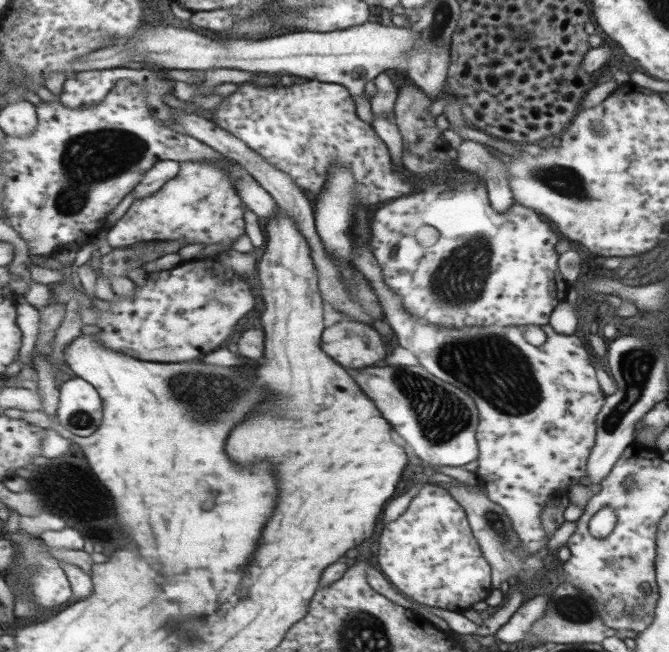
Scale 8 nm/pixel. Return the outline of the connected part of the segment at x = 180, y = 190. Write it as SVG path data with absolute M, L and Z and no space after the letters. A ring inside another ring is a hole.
M186 164L184 170L180 170L180 174L174 180L166 182L164 186L160 192L148 196L146 200L138 200L136 202L138 206L132 206L108 228L107 238L112 248L127 247L140 241L180 240L180 238L194 244L200 244L200 242L232 244L240 234L246 232L244 220L242 220L244 204L240 202L238 192L230 184L226 170L222 166ZM214 214L216 214L218 226L232 226L232 234L202 234L202 230L206 232L208 226L214 226ZM234 222L236 222L236 228L234 228Z

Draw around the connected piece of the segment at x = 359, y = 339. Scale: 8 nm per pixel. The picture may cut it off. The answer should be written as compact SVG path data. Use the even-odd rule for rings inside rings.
M342 319L326 327L322 347L330 358L346 369L378 364L386 356L382 337L368 324Z

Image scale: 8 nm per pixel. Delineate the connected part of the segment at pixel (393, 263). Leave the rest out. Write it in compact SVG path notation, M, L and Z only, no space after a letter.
M472 179L471 181L440 181L431 185L424 184L421 189L416 189L413 193L379 204L374 213L373 236L371 237L370 248L372 248L378 264L382 267L387 285L397 295L402 296L406 310L410 314L422 316L429 323L454 328L490 325L524 326L525 324L534 324L541 327L548 324L554 306L558 306L566 298L566 288L568 288L568 284L556 280L556 270L558 270L558 252L554 250L556 242L558 242L558 234L552 232L552 226L548 224L548 220L542 214L523 207L517 202L514 202L506 212L499 213L493 209L486 183Z

